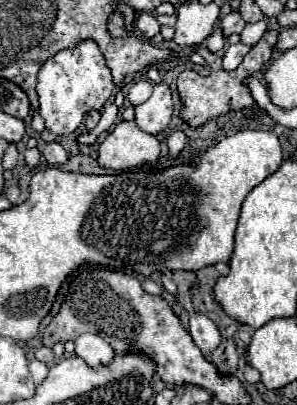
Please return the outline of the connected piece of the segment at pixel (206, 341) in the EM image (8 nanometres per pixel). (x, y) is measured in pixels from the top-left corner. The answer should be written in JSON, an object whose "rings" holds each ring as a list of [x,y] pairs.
{"rings":[[[193,313],[191,315],[189,333],[191,333],[195,345],[203,351],[203,355],[209,355],[221,343],[221,335],[219,335],[215,323],[203,313]]]}

